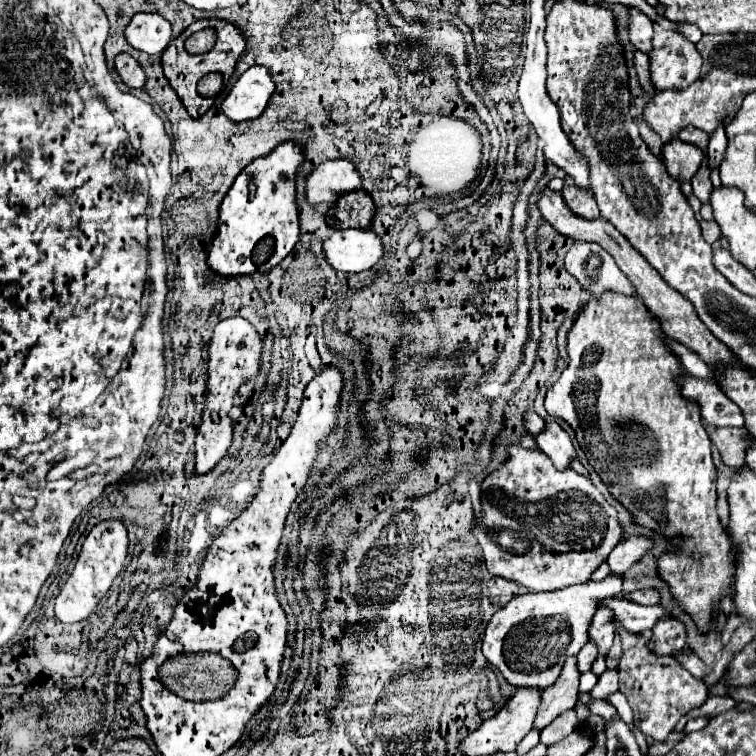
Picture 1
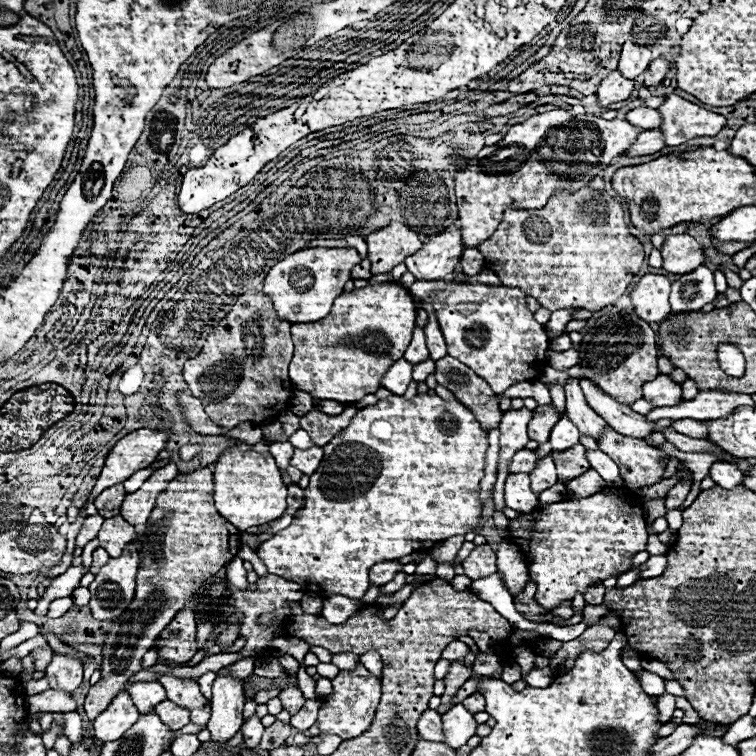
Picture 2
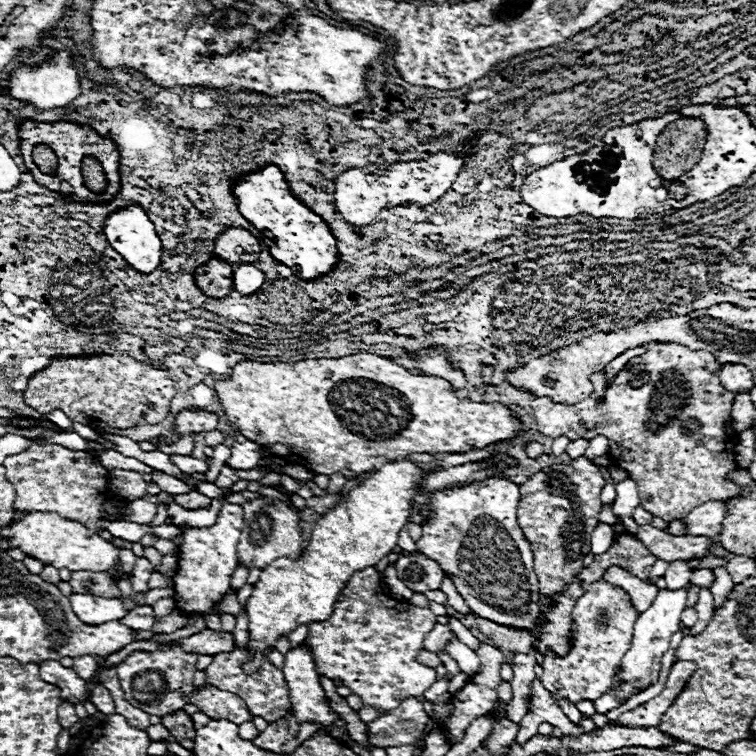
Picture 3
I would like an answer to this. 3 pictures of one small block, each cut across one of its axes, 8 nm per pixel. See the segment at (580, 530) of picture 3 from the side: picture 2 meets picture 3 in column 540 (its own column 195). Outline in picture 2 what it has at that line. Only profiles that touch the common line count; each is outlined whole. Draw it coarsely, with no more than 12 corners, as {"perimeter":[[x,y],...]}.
{"perimeter":[[212,468],[178,474],[144,524],[136,596],[106,632],[86,716],[240,550]]}

